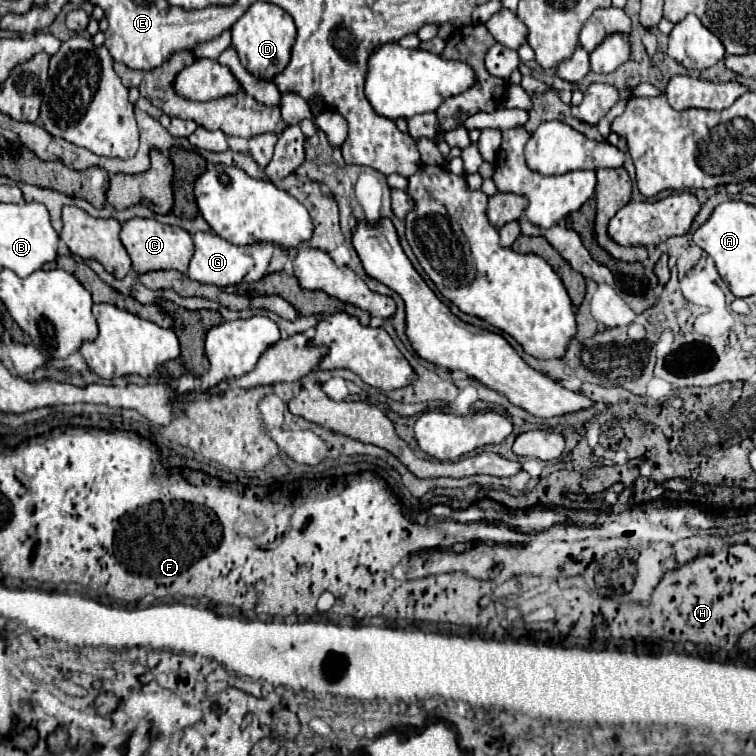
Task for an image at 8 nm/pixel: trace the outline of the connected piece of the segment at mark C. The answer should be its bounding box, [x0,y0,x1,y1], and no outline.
[121,217,193,273]

